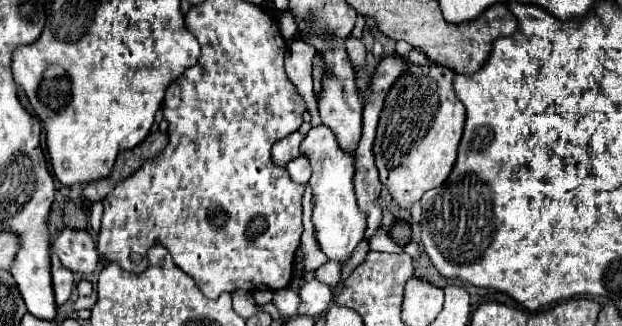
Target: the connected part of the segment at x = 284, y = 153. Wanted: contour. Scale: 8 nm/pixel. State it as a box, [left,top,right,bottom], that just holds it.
[272,132,304,166]

